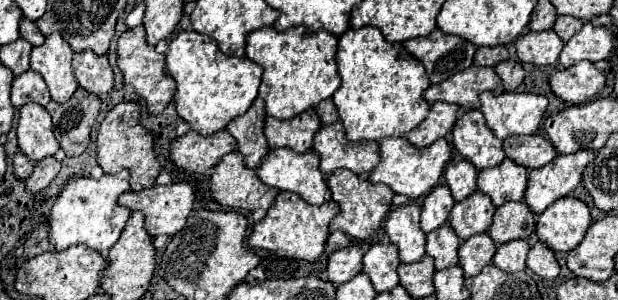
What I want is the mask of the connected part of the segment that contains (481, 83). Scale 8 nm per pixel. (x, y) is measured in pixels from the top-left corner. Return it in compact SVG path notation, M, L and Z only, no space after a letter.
M472 66L462 72L456 72L448 80L440 84L432 84L426 92L424 98L432 102L452 102L462 108L480 108L480 94L484 90L490 90L494 94L502 94L504 86L502 80L496 76L494 68L482 68L482 66Z

